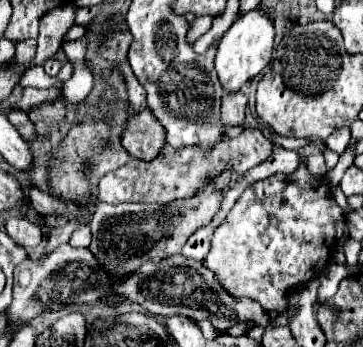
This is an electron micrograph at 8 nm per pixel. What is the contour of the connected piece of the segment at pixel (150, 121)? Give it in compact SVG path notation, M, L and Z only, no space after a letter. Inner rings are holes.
M140 110L128 118L126 130L122 134L122 146L130 156L150 162L154 156L158 156L164 144L164 128L150 110Z

